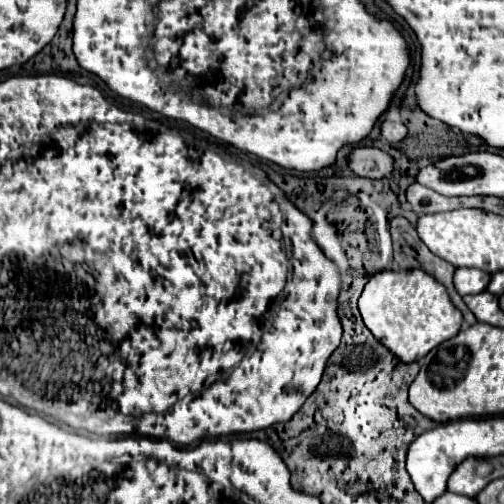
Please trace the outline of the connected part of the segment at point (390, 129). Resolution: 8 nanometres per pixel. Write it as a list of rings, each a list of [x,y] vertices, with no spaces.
[[[385,121],[381,125],[381,133],[387,137],[387,141],[391,143],[399,143],[407,137],[407,127],[403,123],[393,123],[393,121]]]

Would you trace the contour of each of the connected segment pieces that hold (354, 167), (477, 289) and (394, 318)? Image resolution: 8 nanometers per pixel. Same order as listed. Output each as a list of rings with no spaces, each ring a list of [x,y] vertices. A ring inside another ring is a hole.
[[[359,147],[351,153],[349,169],[359,177],[383,179],[393,173],[393,157],[375,147]]]
[[[457,269],[455,271],[455,287],[459,295],[475,295],[487,289],[491,275],[481,269]]]
[[[423,271],[375,273],[359,297],[359,311],[369,331],[405,363],[425,357],[433,347],[455,337],[463,323],[463,315],[451,303],[443,285]]]

